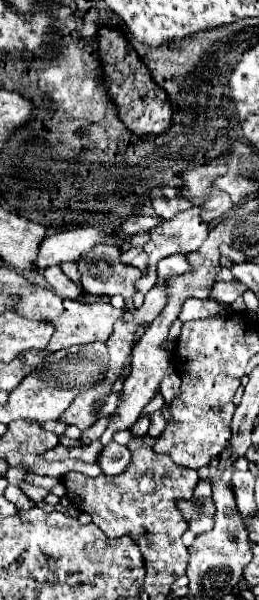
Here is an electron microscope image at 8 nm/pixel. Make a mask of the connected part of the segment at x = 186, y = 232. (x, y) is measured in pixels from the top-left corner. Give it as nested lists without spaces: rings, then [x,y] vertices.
[[[191,207],[171,219],[163,219],[157,229],[149,231],[149,241],[143,245],[149,255],[149,273],[137,281],[137,291],[147,293],[157,279],[157,261],[171,253],[191,253],[207,239],[209,225],[201,219],[201,207]]]

